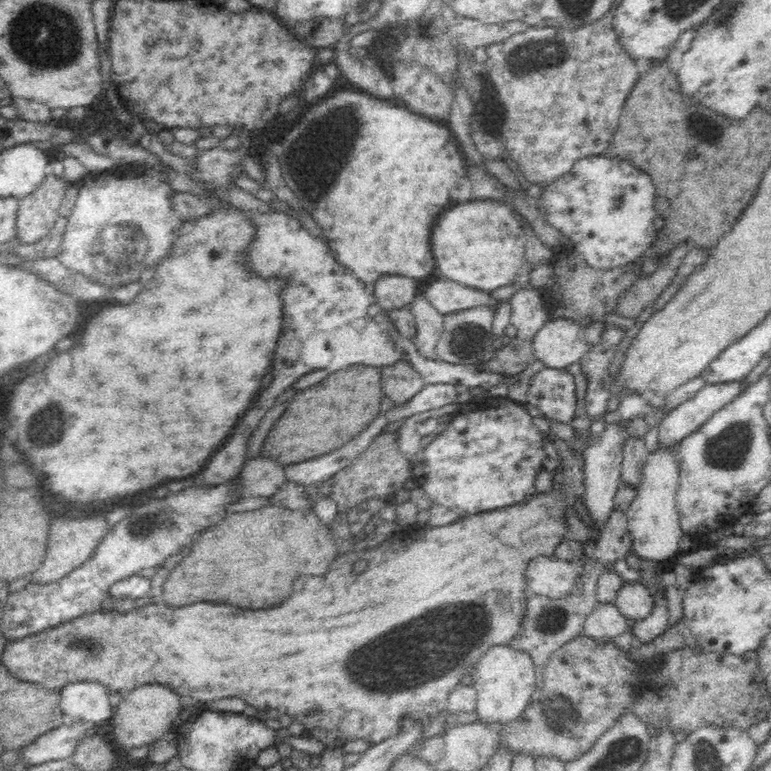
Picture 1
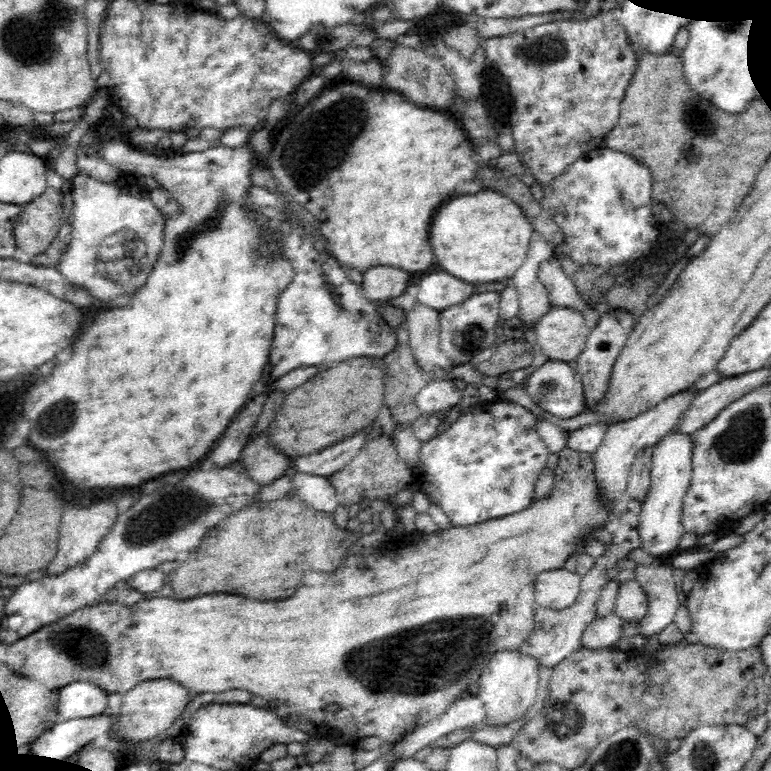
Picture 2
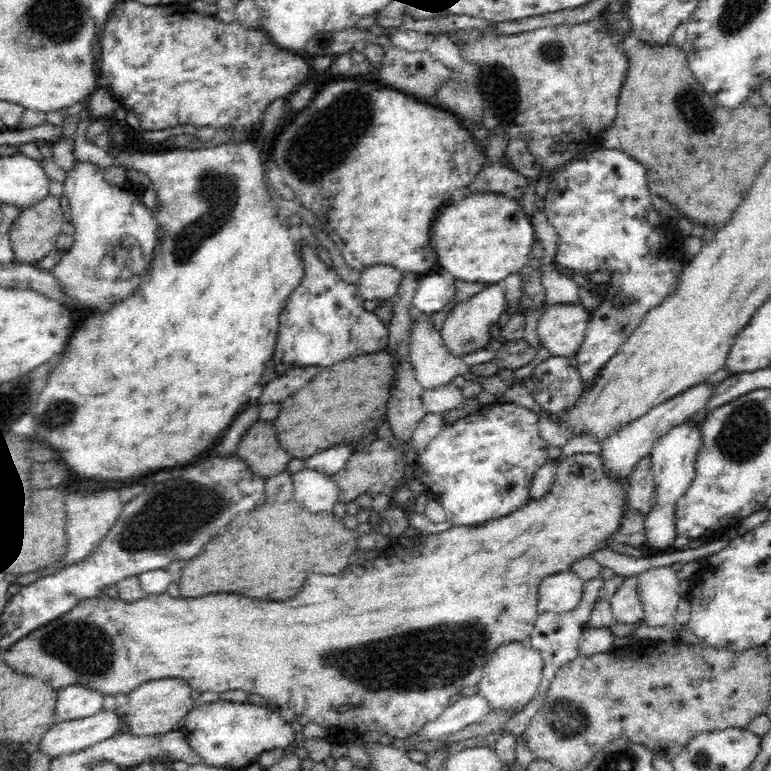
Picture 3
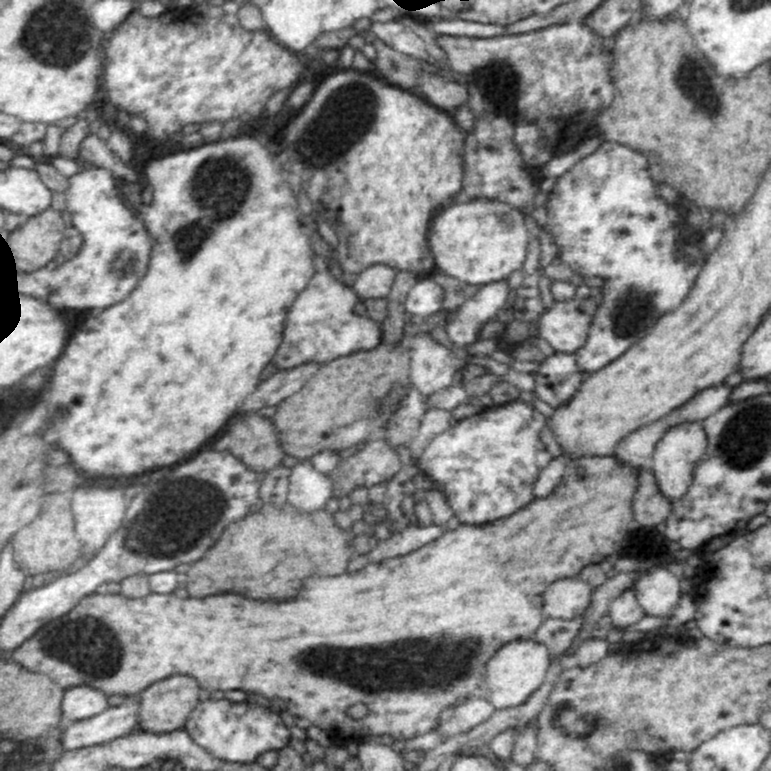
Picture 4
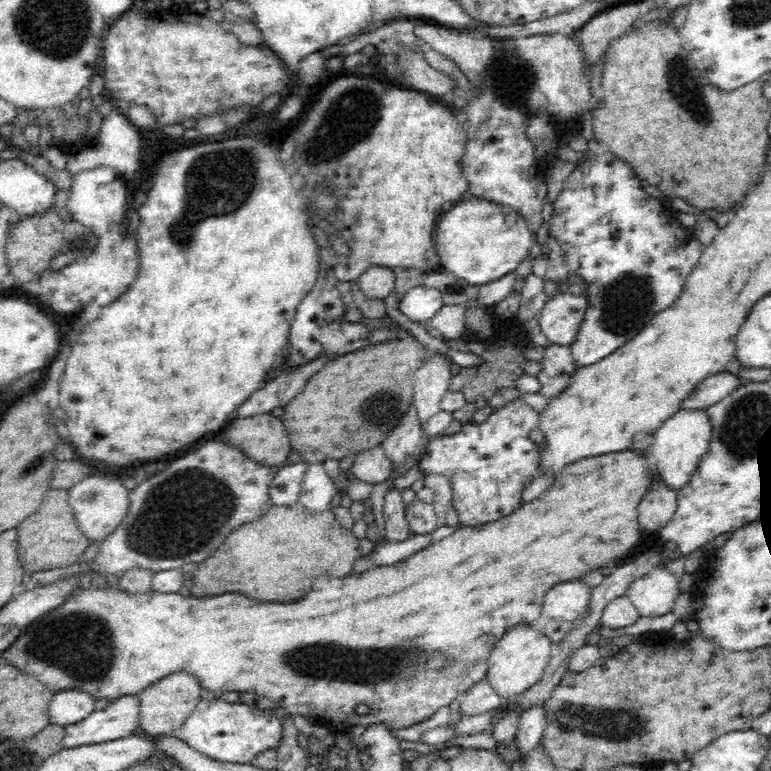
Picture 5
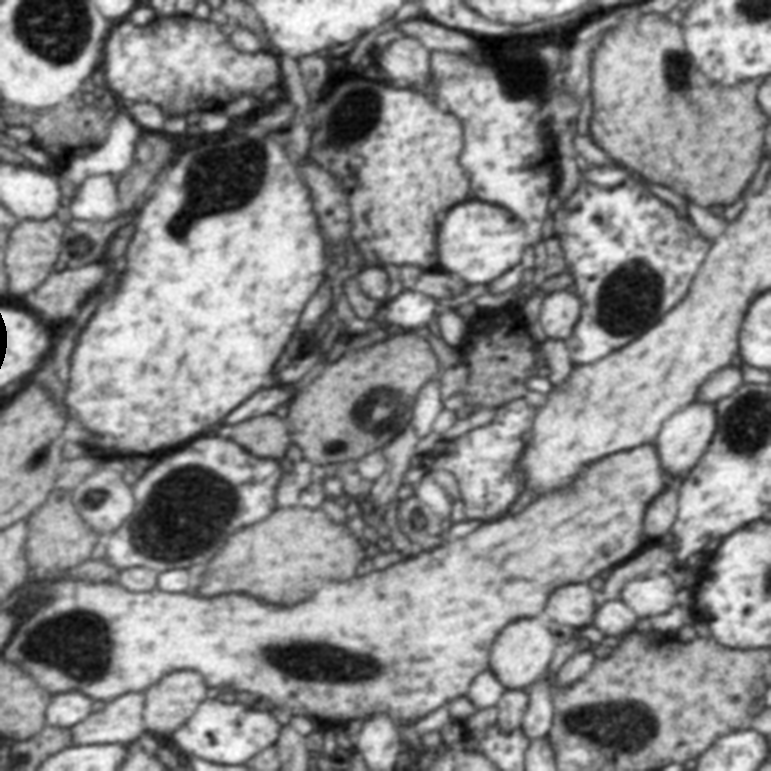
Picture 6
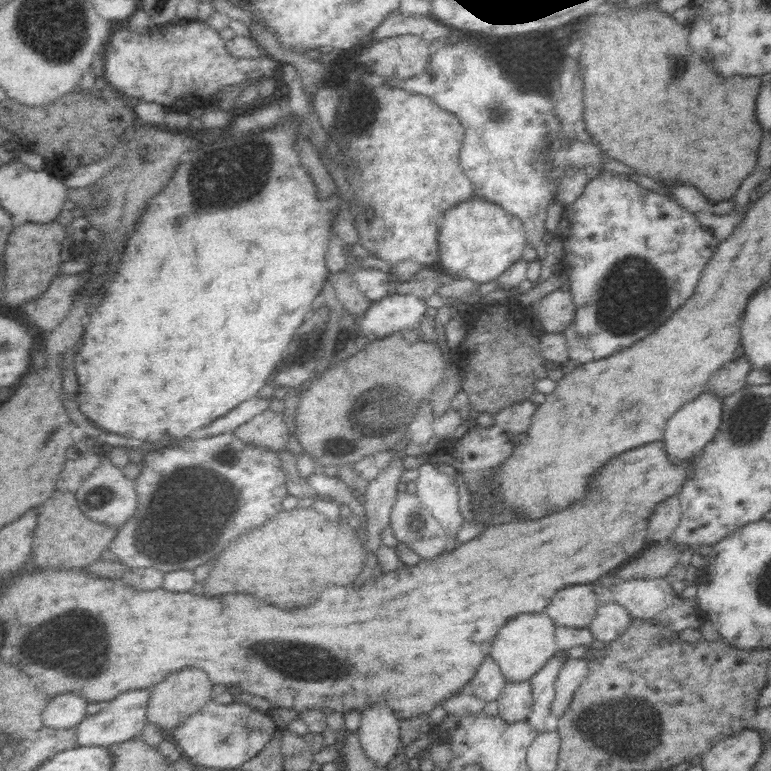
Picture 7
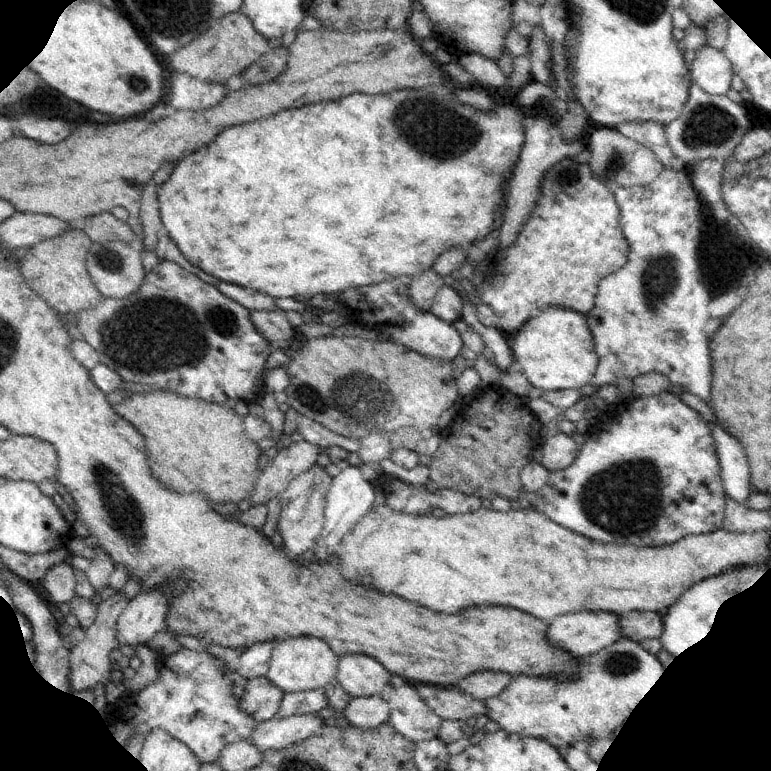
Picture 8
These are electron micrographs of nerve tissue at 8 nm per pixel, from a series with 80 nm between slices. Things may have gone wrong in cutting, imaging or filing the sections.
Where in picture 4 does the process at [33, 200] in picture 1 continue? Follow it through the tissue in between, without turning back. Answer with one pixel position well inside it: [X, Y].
[35, 242]

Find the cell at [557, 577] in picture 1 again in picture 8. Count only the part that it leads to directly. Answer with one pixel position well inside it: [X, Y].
[359, 676]

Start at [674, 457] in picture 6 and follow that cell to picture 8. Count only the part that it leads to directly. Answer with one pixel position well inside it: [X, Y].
[582, 634]

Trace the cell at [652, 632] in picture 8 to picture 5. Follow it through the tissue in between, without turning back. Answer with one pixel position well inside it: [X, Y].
[714, 389]

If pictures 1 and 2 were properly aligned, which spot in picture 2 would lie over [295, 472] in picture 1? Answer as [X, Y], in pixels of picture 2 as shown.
[296, 464]

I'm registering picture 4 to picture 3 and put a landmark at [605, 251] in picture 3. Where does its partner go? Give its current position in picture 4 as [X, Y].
[611, 251]

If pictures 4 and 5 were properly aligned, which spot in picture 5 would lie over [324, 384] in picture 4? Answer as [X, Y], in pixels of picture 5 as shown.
[327, 385]

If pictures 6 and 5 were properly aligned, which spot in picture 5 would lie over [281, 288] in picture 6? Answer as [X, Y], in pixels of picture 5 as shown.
[281, 288]

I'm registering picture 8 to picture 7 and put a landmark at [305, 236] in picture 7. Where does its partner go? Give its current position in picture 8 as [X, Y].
[435, 223]

